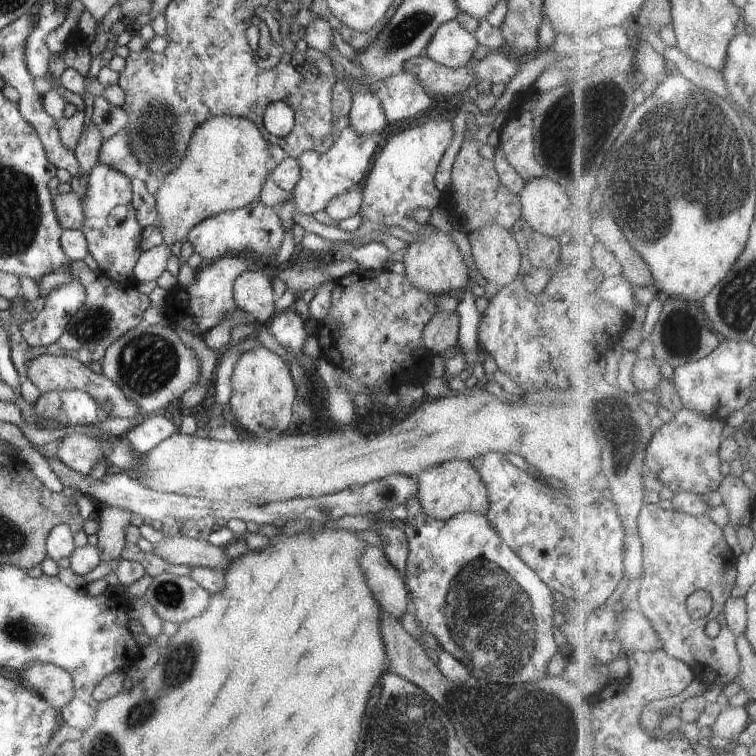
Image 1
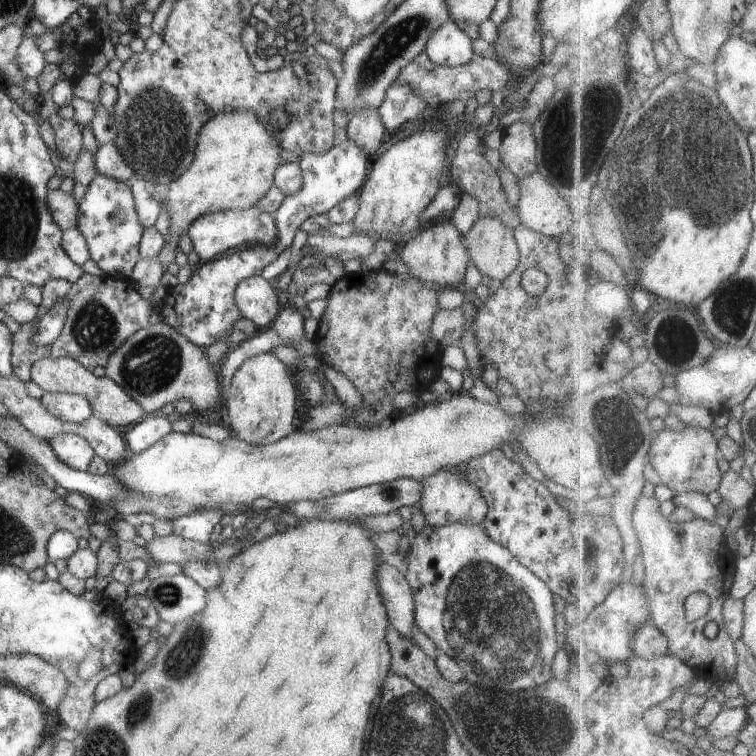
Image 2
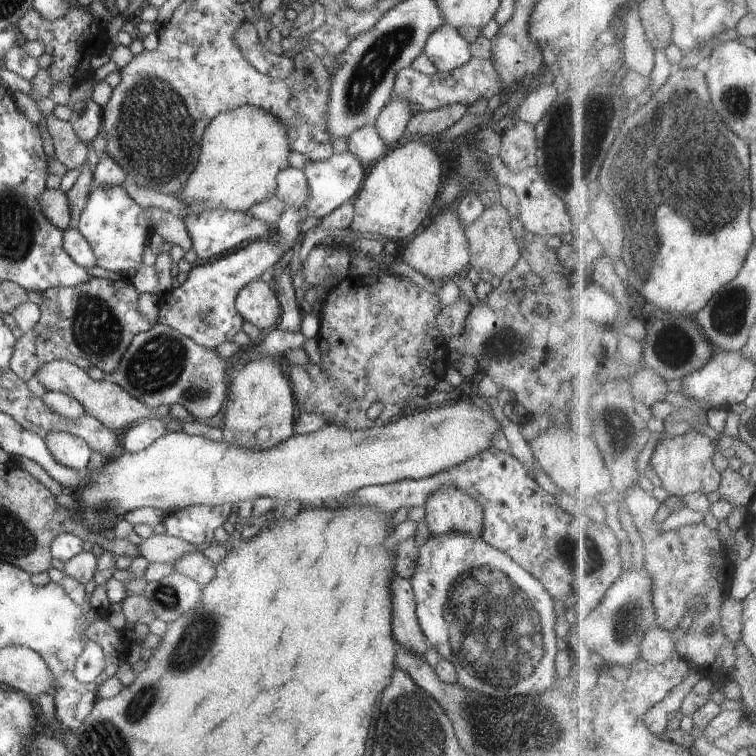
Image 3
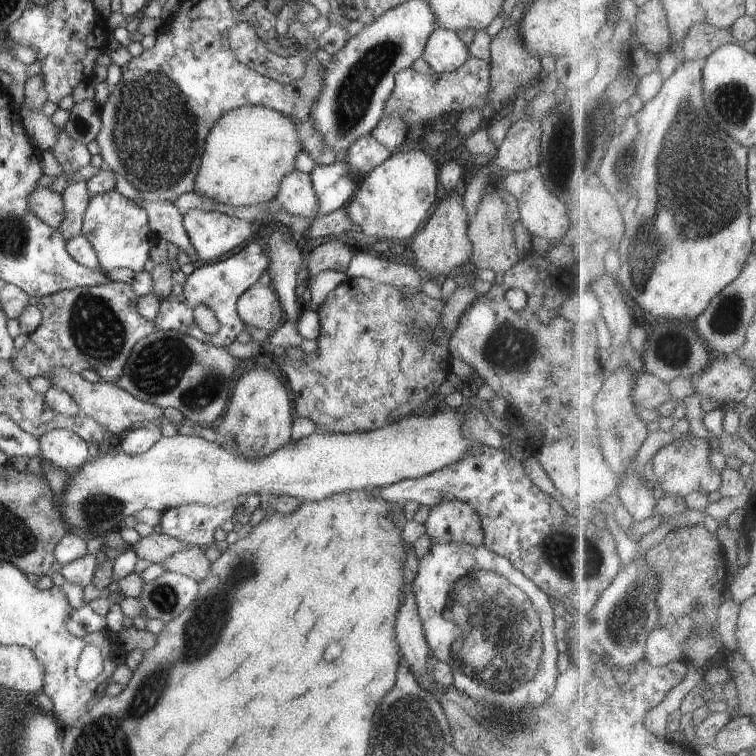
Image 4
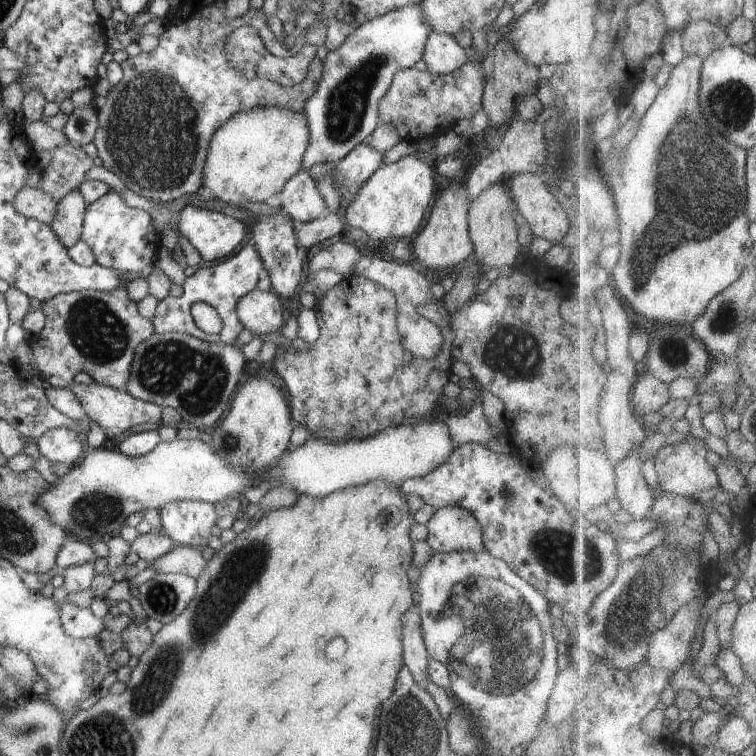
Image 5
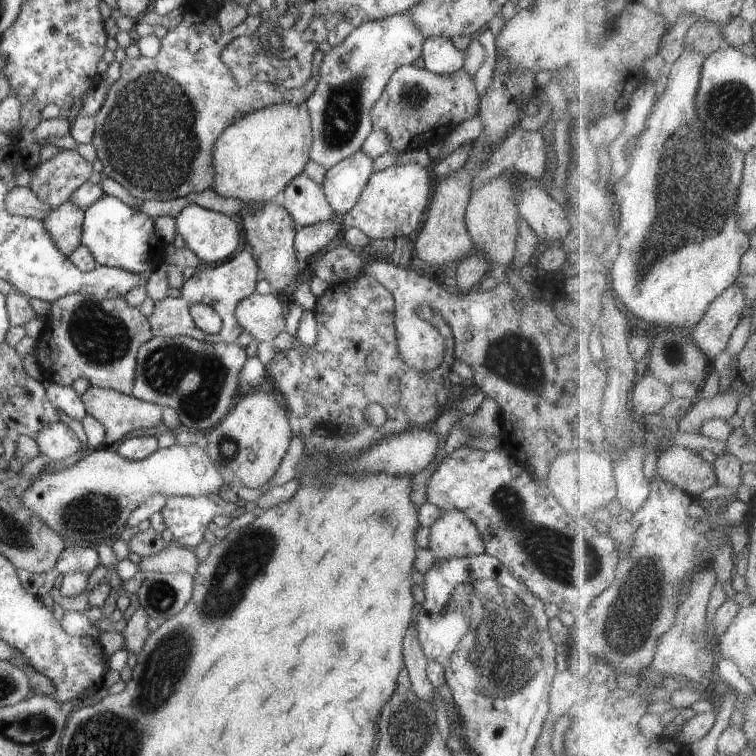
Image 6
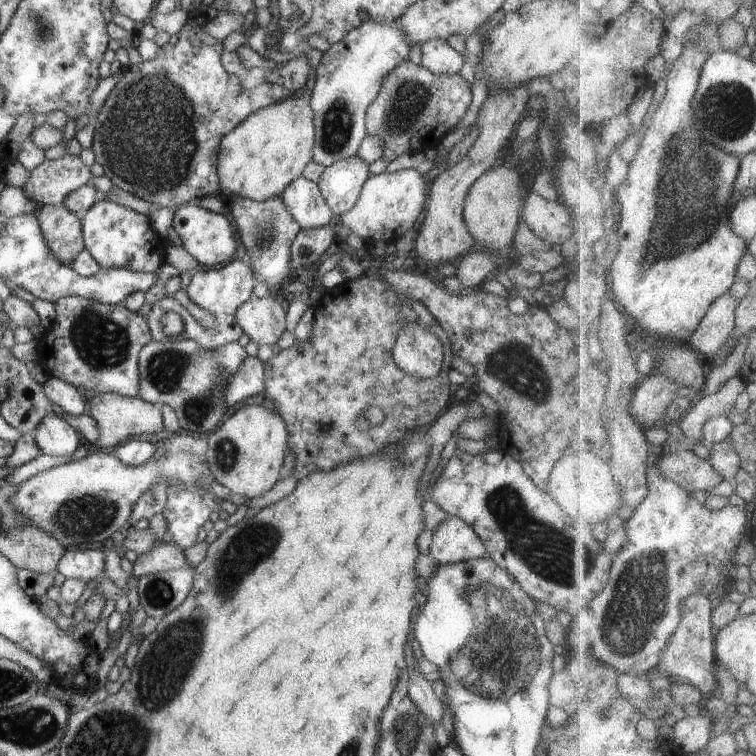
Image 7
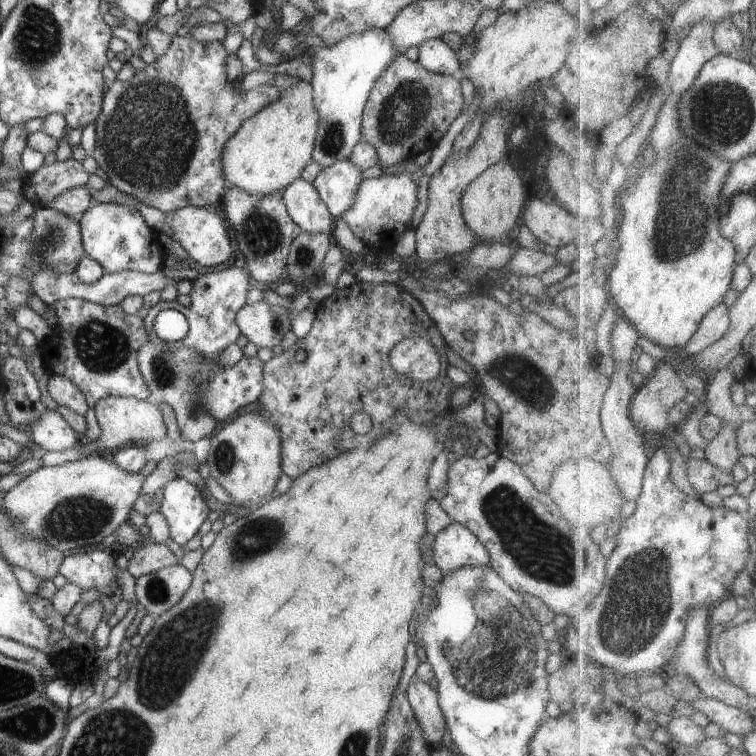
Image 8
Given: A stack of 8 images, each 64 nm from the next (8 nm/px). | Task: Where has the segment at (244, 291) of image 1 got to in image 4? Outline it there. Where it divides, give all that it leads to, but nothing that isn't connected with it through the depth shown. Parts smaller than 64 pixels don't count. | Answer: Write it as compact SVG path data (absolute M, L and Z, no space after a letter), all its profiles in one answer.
M254 284L244 294L240 294L236 306L238 317L260 336L276 331L276 326L284 320L280 300L270 285Z

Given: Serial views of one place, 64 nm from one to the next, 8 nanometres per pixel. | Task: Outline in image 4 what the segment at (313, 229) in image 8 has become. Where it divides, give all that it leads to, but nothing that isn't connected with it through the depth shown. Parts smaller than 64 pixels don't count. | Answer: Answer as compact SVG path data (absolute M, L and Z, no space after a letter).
M294 170L290 174L284 174L275 199L284 212L310 220L317 218L318 196L314 192L308 173Z

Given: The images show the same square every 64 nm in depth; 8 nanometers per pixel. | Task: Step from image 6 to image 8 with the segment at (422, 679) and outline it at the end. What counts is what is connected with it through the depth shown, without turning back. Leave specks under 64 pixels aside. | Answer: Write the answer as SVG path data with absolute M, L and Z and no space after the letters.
M413 679L407 687L407 698L422 728L424 740L432 746L432 750L442 748L446 722L438 704L435 688L422 680Z

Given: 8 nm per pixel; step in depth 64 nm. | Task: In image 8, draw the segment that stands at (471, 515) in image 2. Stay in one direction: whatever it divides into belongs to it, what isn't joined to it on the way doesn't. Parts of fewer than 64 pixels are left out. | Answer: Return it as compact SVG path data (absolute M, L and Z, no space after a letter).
M458 522L449 524L434 537L434 543L430 546L430 556L442 571L442 575L462 566L490 563L488 550L482 542Z

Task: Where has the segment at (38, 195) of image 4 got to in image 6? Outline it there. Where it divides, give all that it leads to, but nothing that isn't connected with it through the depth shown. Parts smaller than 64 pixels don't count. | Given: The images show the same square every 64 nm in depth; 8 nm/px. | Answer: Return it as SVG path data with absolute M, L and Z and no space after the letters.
M16 187L6 199L6 207L10 214L19 215L22 217L36 218L37 220L44 220L51 211L55 209L42 202L29 187Z

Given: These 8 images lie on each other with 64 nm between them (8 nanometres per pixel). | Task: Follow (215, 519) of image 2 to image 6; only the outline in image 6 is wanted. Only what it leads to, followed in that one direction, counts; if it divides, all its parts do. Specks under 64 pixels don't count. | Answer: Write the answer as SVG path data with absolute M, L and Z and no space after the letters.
M219 495L200 496L170 496L159 514L166 524L166 528L172 533L173 543L187 548L195 549L196 546L204 542L204 533L208 530L208 525L213 522L215 516L234 515L241 509L241 504L233 504L223 500Z

